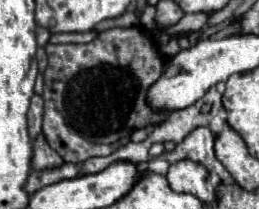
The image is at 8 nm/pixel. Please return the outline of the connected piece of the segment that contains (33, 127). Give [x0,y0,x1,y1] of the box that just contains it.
[28,95,42,139]

